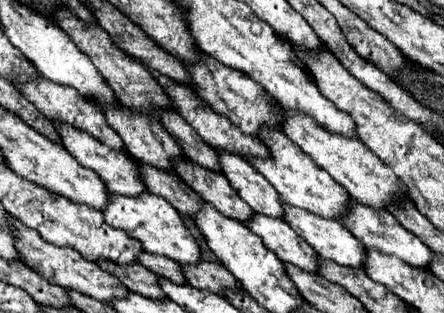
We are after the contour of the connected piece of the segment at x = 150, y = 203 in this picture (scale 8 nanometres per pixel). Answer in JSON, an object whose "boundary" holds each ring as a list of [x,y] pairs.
{"boundary":[[[141,192],[139,196],[109,194],[109,204],[103,208],[103,216],[109,226],[125,230],[131,238],[139,240],[145,252],[167,256],[179,264],[195,264],[201,260],[199,246],[191,232],[185,228],[179,212],[157,194],[151,192]]]}

